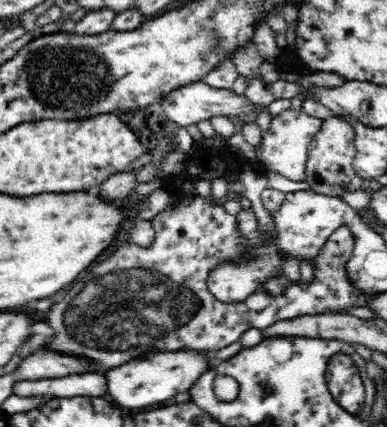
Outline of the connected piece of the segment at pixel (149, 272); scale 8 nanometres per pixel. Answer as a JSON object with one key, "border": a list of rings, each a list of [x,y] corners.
{"border":[[[220,177],[214,178],[214,180],[211,181],[210,194],[208,196],[203,197],[195,194],[183,196],[180,194],[178,196],[179,199],[164,208],[164,210],[158,212],[152,218],[151,226],[153,237],[149,247],[145,249],[137,248],[134,243],[127,242],[122,244],[118,250],[114,250],[114,252],[110,254],[110,258],[106,258],[104,262],[100,262],[100,264],[88,268],[92,274],[96,274],[94,278],[88,280],[88,270],[84,270],[78,278],[82,278],[82,282],[86,282],[86,286],[78,286],[80,292],[74,292],[74,298],[68,298],[68,296],[66,296],[66,306],[64,306],[64,308],[60,306],[60,308],[52,308],[52,310],[48,311],[45,321],[48,322],[48,324],[52,326],[52,330],[56,332],[56,338],[54,338],[50,344],[43,347],[51,348],[51,350],[59,350],[60,352],[69,352],[69,354],[77,354],[78,356],[85,356],[85,358],[93,360],[93,362],[96,362],[96,364],[100,366],[98,372],[106,372],[106,370],[110,370],[110,368],[114,368],[114,366],[120,366],[120,364],[124,364],[124,362],[130,362],[130,360],[136,356],[138,350],[128,350],[130,346],[138,346],[138,344],[148,344],[148,342],[150,342],[148,348],[154,348],[154,350],[182,350],[182,348],[192,348],[192,350],[220,350],[220,348],[224,348],[224,346],[238,342],[240,336],[242,336],[246,330],[250,330],[250,328],[268,328],[272,326],[274,322],[278,322],[278,320],[290,320],[290,318],[296,318],[306,314],[330,313],[330,310],[332,310],[332,312],[340,312],[340,310],[346,308],[346,306],[364,306],[364,304],[366,304],[366,300],[371,296],[362,293],[362,291],[356,291],[356,289],[350,285],[350,281],[348,281],[348,277],[346,277],[346,271],[344,271],[346,255],[353,250],[354,246],[354,239],[352,239],[348,227],[340,227],[336,230],[336,232],[330,236],[325,246],[322,247],[319,255],[313,260],[314,280],[312,283],[306,284],[300,281],[297,284],[292,284],[286,277],[282,276],[267,280],[260,289],[254,292],[254,294],[251,294],[244,302],[226,304],[215,299],[214,295],[208,291],[208,287],[206,286],[206,278],[208,278],[210,270],[216,268],[220,262],[226,260],[249,259],[248,255],[246,255],[246,247],[242,245],[244,239],[238,235],[238,229],[235,228],[234,214],[228,214],[226,209],[222,208],[222,205],[219,204],[219,201],[228,191],[228,182],[223,177]]]}

